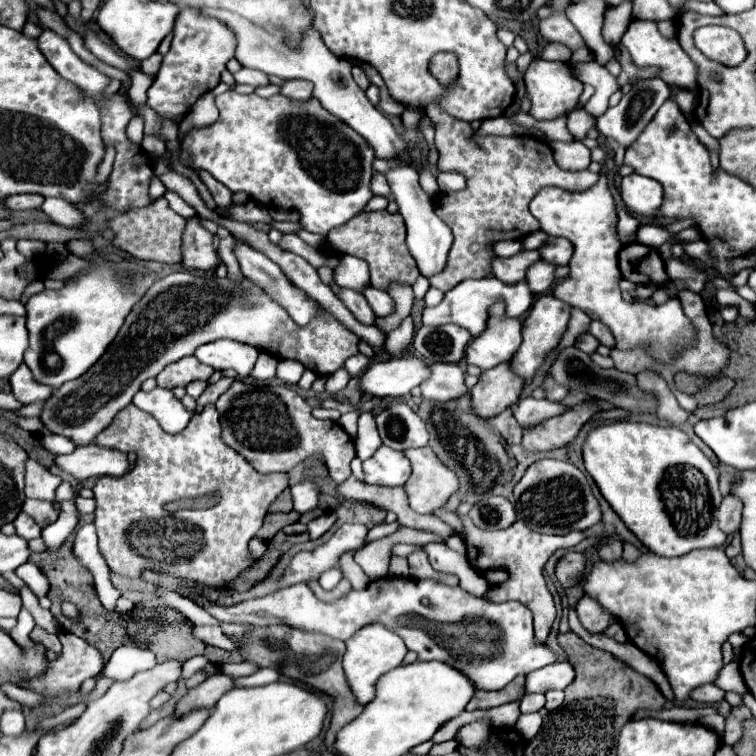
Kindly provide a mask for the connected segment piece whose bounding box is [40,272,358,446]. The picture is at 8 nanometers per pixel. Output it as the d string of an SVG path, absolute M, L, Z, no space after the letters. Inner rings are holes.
M174 272L174 274L168 274L166 278L156 280L150 286L150 290L144 294L144 298L128 314L116 340L108 346L108 352L104 352L104 356L88 372L84 372L80 378L76 378L72 382L62 384L52 394L52 398L46 400L40 420L44 422L44 426L50 432L68 436L78 446L90 444L96 438L96 434L102 432L104 428L108 428L112 418L124 406L128 406L132 402L132 396L140 390L140 384L146 378L152 378L160 370L164 370L164 366L168 366L184 356L194 354L194 350L198 346L220 340L220 338L250 344L250 346L254 346L262 352L268 352L280 360L286 360L286 358L298 360L304 368L314 370L316 376L334 374L338 368L344 366L346 358L350 358L358 352L356 334L350 332L340 320L336 320L324 308L320 308L320 312L310 320L310 324L298 326L296 322L292 322L288 312L278 302L274 302L262 288L258 288L254 282L250 282L244 276L240 280L232 280L232 278L228 280L228 278L218 278L218 276L200 278L190 272Z

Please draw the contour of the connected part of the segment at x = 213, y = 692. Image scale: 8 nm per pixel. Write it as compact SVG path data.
M212 674L200 686L192 688L176 706L176 716L188 714L196 708L214 708L216 702L234 688L234 678L226 674Z

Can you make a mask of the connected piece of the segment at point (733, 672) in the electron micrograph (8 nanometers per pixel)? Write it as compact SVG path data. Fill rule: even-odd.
M734 660L732 664L726 664L726 666L718 672L716 684L718 684L724 692L728 692L728 690L734 690L734 692L738 692L738 694L746 694L746 692L748 692L746 684L744 684L744 678L742 678L742 672L740 672L740 664L738 664L736 660Z

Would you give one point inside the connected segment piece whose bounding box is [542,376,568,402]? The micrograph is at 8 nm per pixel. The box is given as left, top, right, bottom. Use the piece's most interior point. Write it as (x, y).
(554, 392)

